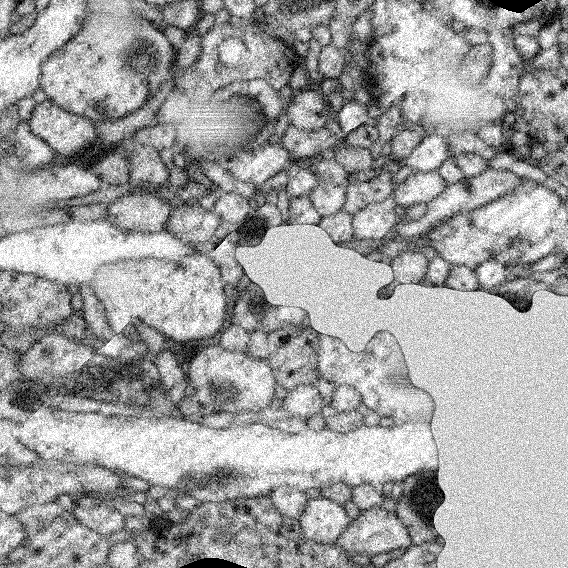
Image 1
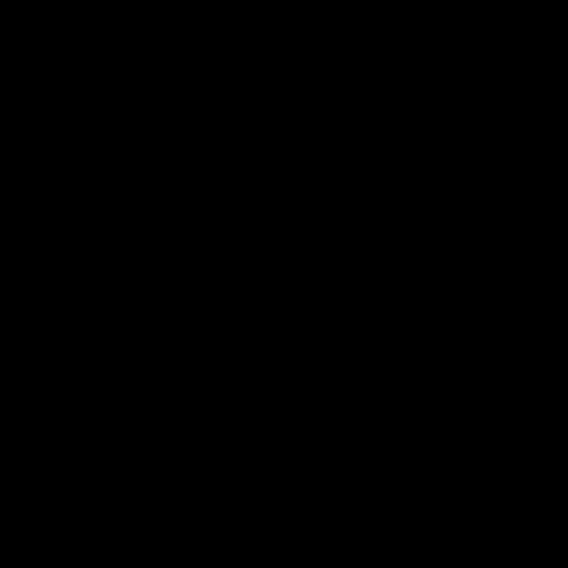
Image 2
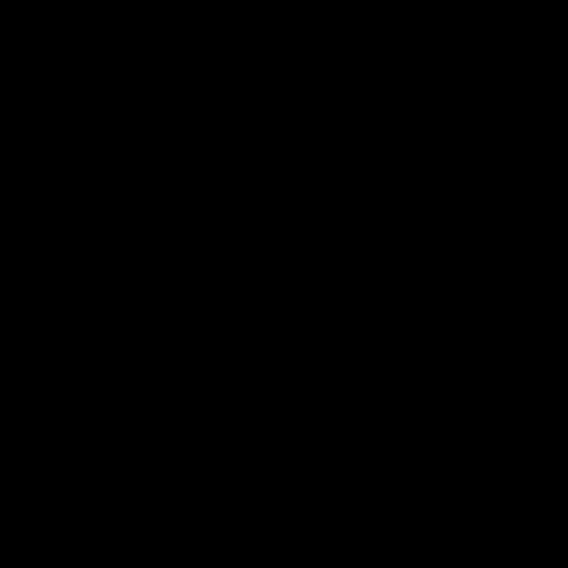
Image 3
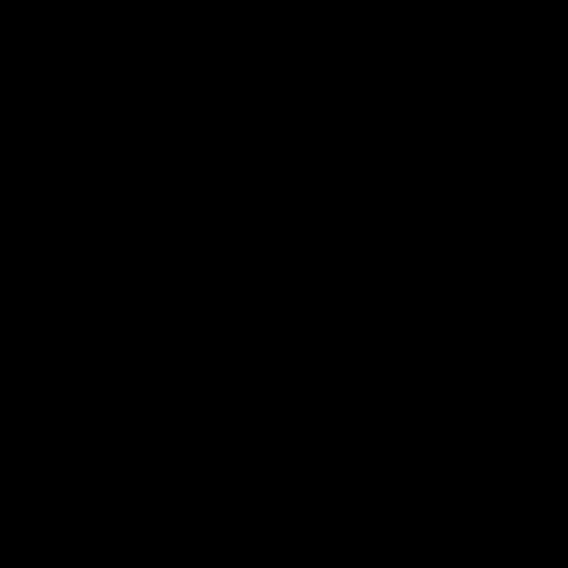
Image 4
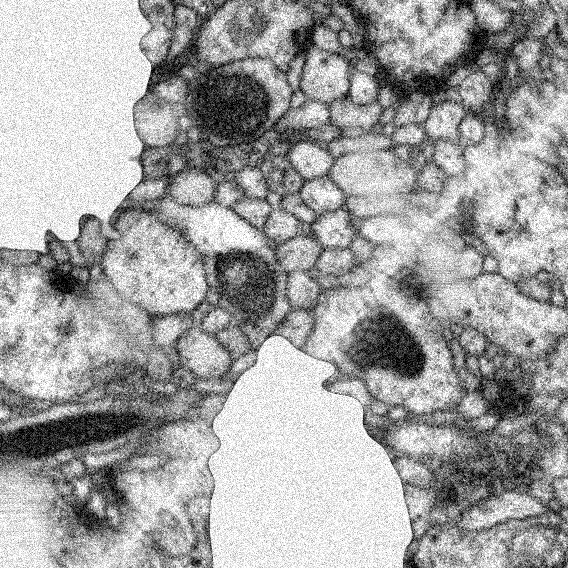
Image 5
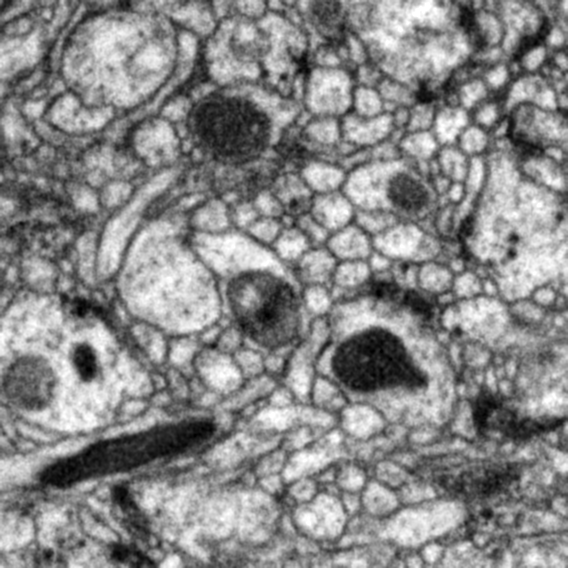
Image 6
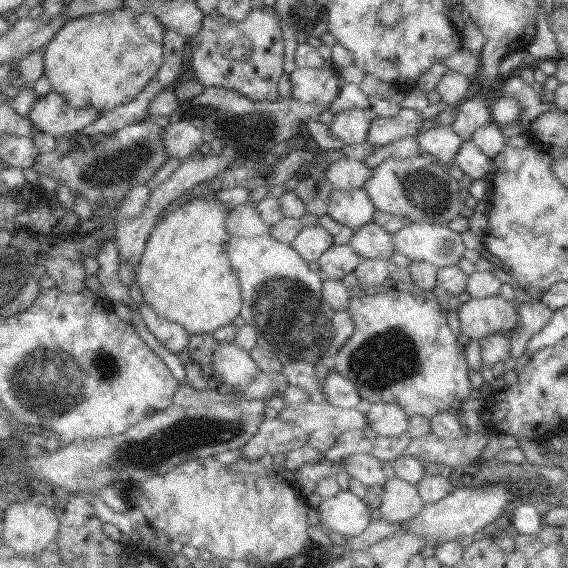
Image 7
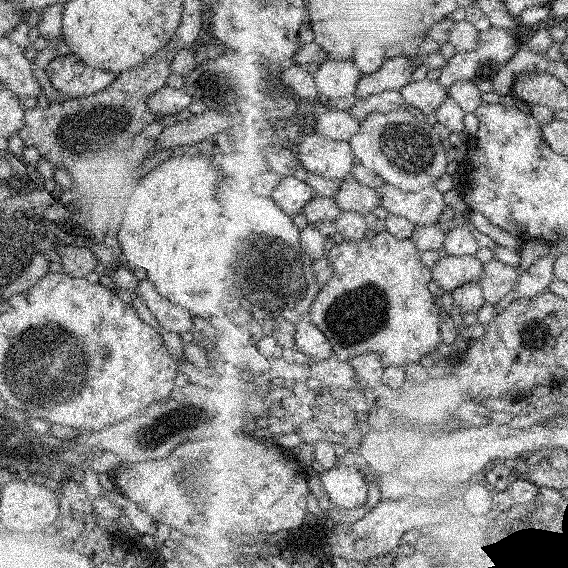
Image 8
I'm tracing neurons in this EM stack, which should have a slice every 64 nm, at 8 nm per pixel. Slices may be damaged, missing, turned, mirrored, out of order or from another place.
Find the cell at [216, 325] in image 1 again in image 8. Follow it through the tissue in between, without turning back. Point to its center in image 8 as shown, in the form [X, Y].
[169, 233]

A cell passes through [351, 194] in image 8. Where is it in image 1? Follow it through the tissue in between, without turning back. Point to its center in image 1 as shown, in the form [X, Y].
[338, 229]

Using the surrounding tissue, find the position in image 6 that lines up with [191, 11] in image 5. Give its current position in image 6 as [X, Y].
[190, 34]

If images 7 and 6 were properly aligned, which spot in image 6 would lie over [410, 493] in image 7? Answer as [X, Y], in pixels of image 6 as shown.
[393, 494]

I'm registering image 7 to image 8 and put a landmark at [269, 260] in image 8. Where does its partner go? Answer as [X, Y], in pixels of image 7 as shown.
[293, 308]

